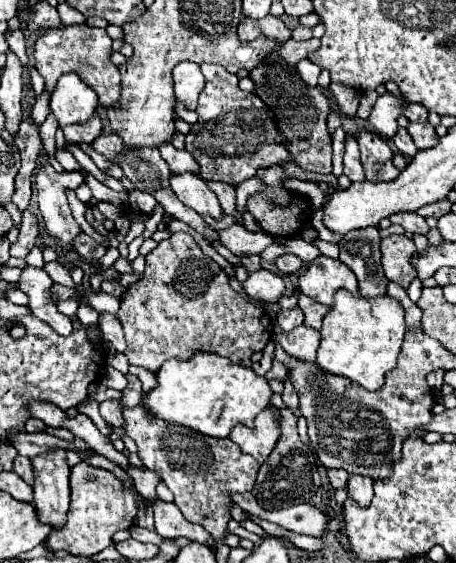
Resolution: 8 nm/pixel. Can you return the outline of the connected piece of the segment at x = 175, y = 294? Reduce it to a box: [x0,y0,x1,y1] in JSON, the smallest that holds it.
[117,233,273,371]

